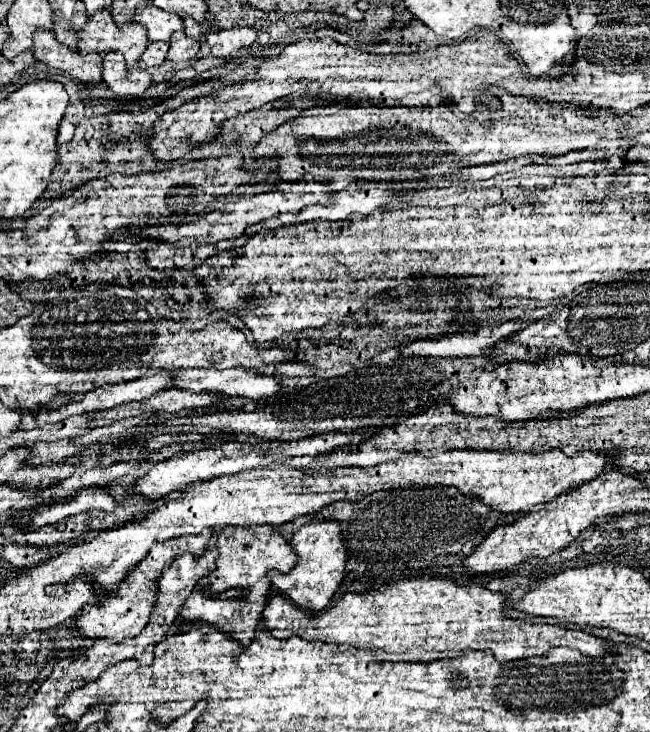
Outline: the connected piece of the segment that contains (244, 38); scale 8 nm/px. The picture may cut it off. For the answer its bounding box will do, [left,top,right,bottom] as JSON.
[206,28,256,56]

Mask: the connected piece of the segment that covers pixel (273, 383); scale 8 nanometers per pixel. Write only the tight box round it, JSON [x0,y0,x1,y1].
[172,368,280,400]

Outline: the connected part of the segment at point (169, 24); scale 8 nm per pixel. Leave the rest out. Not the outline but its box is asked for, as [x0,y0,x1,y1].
[134,4,184,42]

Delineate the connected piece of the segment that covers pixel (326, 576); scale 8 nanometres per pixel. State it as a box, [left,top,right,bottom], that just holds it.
[270,520,348,612]

